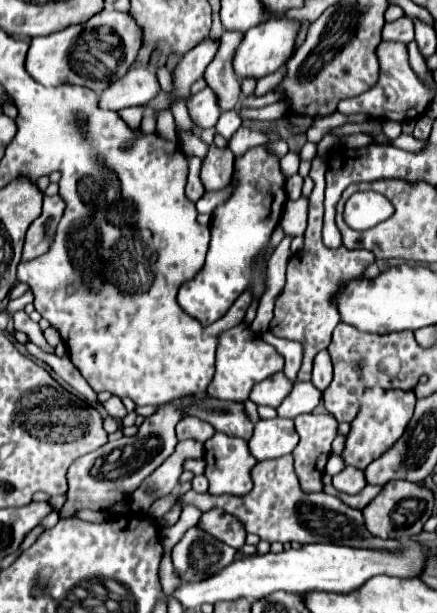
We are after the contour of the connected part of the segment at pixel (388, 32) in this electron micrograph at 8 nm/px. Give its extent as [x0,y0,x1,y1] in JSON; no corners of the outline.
[382,16,414,44]

